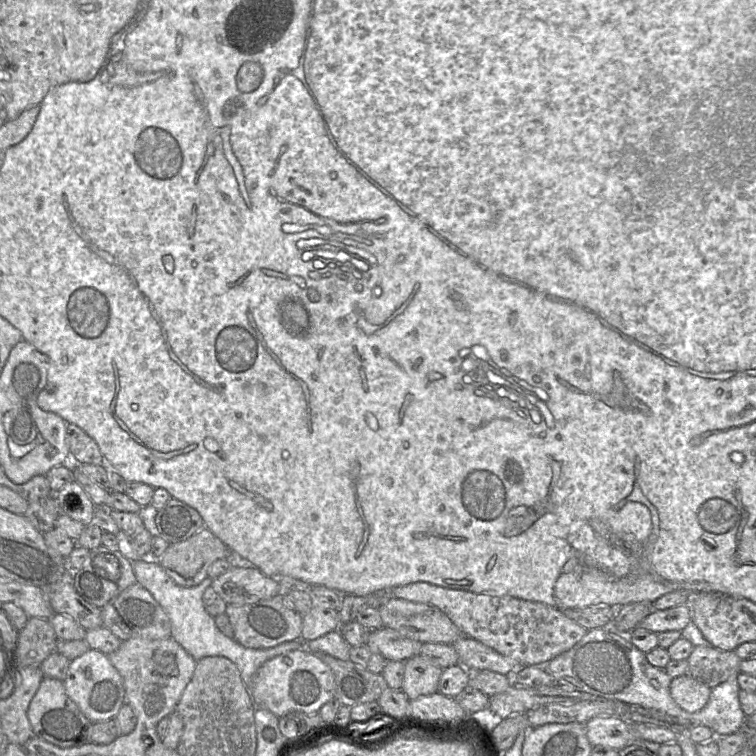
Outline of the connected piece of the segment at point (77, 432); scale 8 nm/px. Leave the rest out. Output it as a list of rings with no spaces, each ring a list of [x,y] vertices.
[[[66,422],[66,438],[72,463],[104,464],[104,457],[97,443],[79,426]]]

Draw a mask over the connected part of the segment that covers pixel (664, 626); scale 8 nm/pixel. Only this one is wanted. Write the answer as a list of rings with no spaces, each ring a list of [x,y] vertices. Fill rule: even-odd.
[[[682,604],[665,610],[652,610],[637,627],[654,633],[682,631],[690,622],[691,612],[688,604]]]

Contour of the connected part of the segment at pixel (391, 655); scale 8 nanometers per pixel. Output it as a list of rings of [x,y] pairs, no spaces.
[[[382,627],[370,630],[366,645],[382,655],[386,661],[401,660],[419,655],[422,647],[420,641],[410,639],[391,628]]]

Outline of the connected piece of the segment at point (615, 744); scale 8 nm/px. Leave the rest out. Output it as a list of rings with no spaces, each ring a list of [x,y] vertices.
[[[615,716],[592,718],[585,728],[592,746],[602,745],[620,751],[639,740],[633,724]]]

